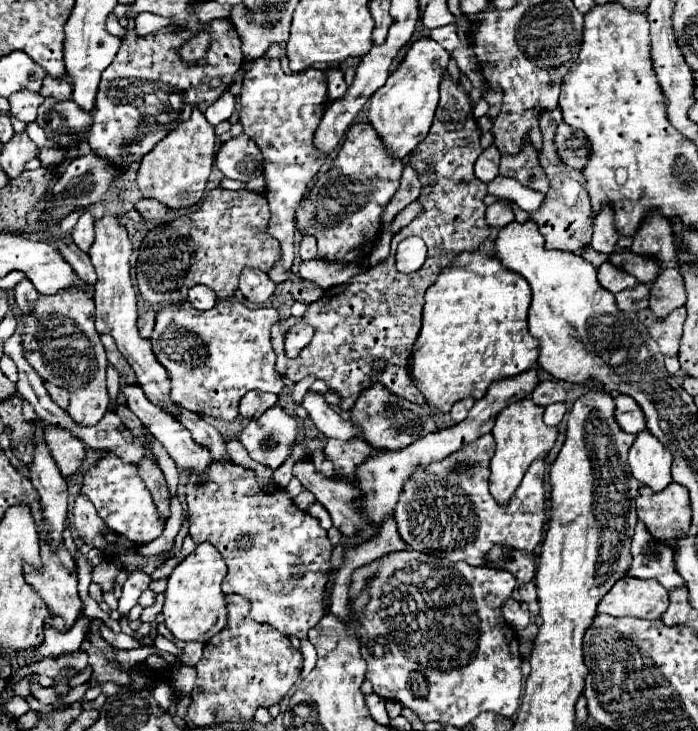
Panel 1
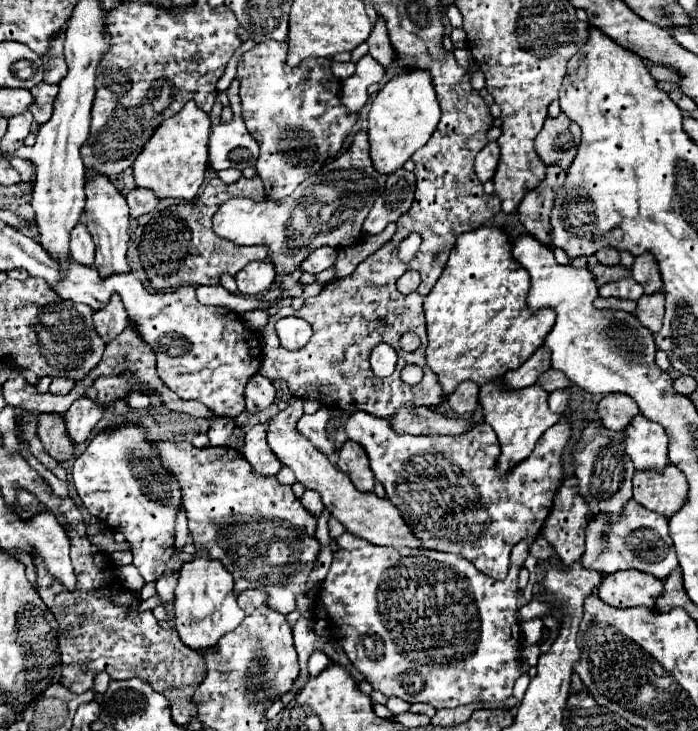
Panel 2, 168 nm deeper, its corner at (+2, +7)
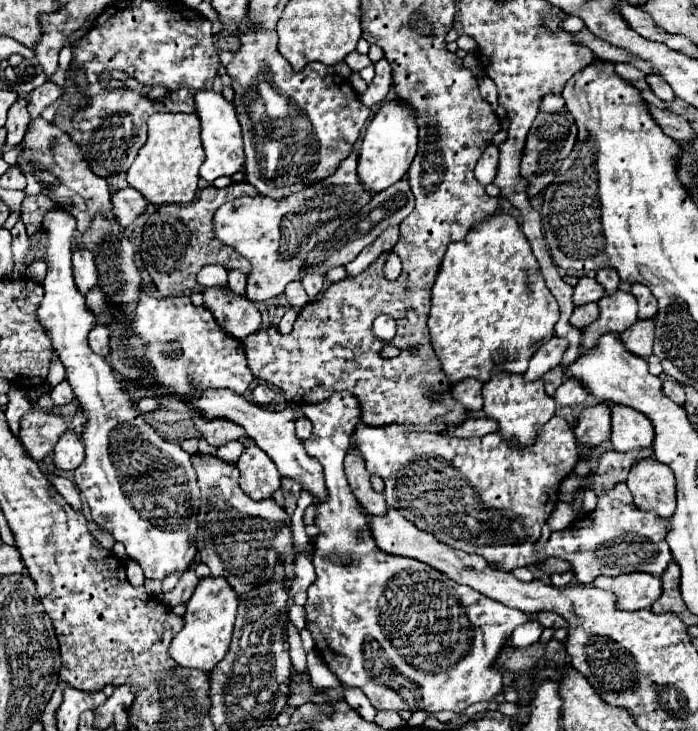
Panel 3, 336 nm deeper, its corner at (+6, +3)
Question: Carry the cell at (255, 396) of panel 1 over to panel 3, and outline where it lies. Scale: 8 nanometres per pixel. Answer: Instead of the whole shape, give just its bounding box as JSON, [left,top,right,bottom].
[250,385,274,405]

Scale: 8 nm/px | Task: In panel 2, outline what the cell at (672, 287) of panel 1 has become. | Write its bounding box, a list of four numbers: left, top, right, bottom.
[634,293,664,333]

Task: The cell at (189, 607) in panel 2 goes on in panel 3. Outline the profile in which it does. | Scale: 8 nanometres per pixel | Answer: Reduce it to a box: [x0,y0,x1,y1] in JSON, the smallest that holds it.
[170,577,238,673]

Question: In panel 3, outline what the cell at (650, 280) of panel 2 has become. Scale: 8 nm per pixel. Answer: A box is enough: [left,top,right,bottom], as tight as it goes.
[632,283,658,319]

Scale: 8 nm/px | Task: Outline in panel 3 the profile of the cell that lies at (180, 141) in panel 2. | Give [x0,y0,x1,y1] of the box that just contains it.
[128,113,204,203]

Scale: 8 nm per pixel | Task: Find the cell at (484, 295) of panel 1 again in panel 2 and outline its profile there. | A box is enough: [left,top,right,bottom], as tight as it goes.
[424,225,556,395]

